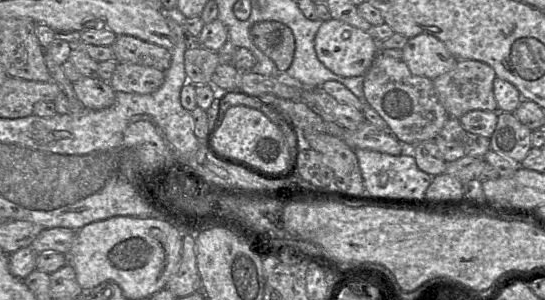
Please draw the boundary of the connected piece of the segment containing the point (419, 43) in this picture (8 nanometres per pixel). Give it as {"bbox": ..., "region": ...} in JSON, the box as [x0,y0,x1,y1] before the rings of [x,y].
{"bbox":[401,34,457,80],"region":[[[429,34],[408,38],[401,50],[401,60],[410,72],[431,80],[452,69],[457,61],[443,42]]]}

